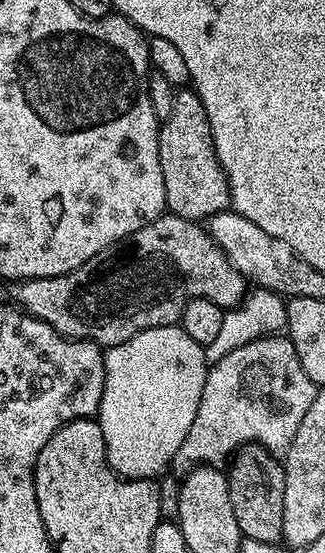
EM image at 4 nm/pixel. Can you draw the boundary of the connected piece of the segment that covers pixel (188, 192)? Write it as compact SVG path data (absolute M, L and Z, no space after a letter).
M177 90L174 113L170 118L163 120L160 128L158 157L162 165L162 181L166 181L166 207L171 214L193 221L207 221L213 215L229 210L232 194L228 188L228 178L223 165L218 161L218 153L210 129L210 117L206 117L206 109L195 90Z

